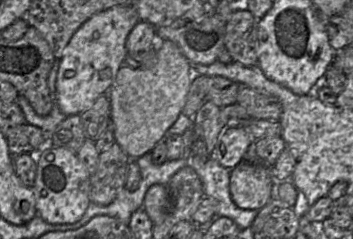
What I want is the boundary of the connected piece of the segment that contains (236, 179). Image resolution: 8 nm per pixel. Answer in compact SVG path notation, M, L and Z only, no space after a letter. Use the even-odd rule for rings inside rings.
M242 160L230 172L232 201L243 210L261 210L273 198L273 175L260 162Z

